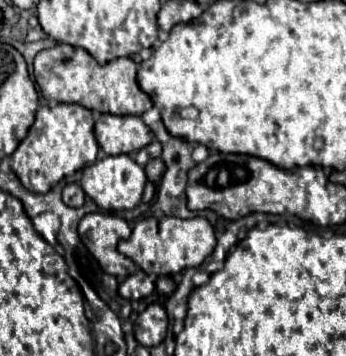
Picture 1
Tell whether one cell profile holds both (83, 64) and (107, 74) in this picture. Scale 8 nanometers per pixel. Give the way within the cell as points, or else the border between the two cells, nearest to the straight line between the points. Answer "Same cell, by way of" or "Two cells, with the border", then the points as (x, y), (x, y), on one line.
Same cell, by way of (95, 69)

